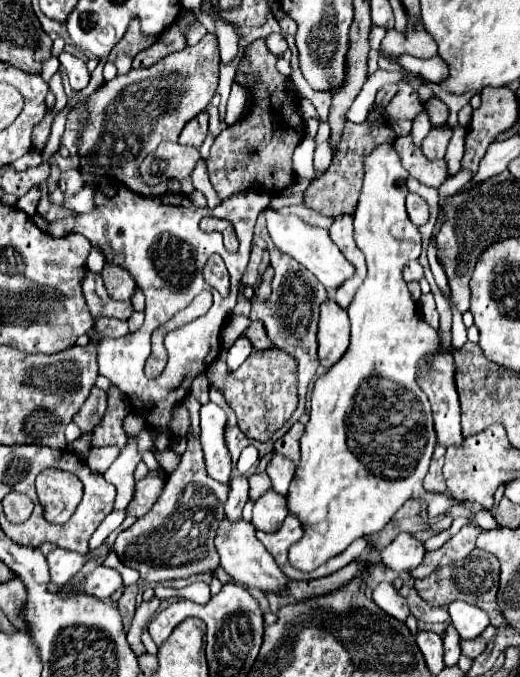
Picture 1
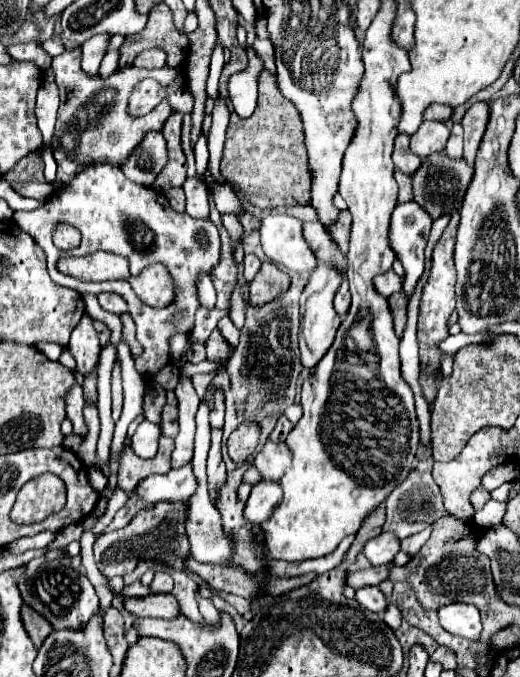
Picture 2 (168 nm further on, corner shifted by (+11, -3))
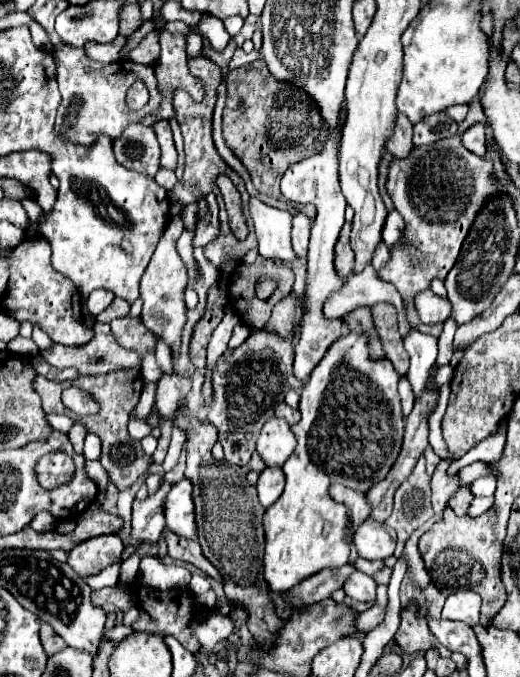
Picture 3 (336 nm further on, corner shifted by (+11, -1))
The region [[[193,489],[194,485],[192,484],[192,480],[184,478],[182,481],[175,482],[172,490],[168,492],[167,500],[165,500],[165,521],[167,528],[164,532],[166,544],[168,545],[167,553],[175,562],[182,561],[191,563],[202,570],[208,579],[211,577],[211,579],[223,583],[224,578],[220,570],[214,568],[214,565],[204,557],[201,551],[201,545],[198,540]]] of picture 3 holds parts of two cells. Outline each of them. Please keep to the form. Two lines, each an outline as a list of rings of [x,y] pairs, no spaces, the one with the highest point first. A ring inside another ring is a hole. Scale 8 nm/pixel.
[[[184,478],[175,482],[165,500],[166,529],[185,540],[198,539],[193,489],[192,480]]]
[[[165,530],[165,540],[168,545],[168,556],[175,562],[182,561],[191,563],[205,573],[207,578],[223,583],[224,578],[220,570],[214,568],[214,565],[204,557],[201,551],[199,540],[185,540],[183,537],[176,536],[173,531]]]

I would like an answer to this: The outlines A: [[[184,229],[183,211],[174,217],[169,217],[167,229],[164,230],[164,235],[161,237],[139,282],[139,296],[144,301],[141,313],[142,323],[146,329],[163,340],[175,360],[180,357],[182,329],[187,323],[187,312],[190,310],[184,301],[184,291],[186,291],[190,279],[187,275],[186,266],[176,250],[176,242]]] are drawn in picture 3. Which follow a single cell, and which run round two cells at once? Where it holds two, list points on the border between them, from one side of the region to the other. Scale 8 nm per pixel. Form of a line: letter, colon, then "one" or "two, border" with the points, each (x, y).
A: one

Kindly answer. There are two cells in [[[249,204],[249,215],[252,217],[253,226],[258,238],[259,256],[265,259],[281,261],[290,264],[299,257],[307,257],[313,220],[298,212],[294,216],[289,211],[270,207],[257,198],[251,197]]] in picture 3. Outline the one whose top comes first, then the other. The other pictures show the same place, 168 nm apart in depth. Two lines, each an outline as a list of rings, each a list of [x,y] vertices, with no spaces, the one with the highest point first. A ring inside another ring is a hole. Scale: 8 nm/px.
[[[251,197],[249,202],[249,215],[258,238],[259,256],[285,264],[298,259],[292,245],[293,216],[290,212],[270,207],[254,197]]]
[[[298,212],[293,216],[291,239],[296,255],[307,257],[313,220]]]

